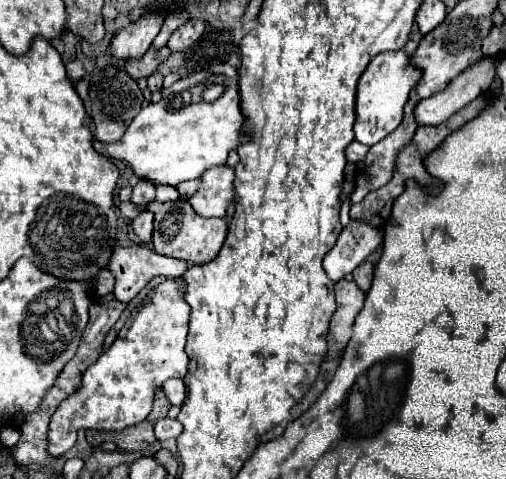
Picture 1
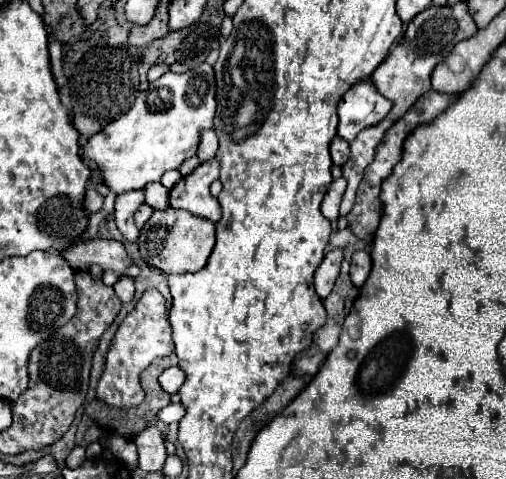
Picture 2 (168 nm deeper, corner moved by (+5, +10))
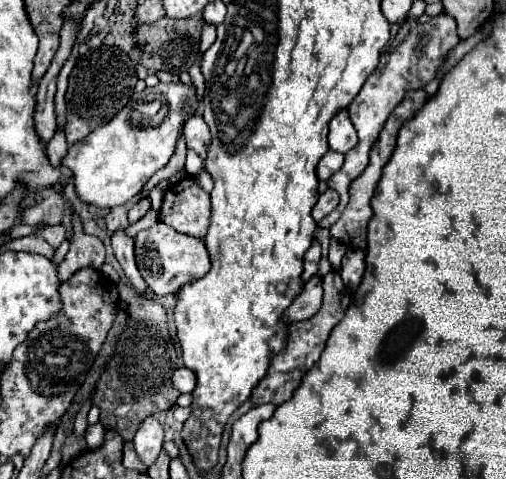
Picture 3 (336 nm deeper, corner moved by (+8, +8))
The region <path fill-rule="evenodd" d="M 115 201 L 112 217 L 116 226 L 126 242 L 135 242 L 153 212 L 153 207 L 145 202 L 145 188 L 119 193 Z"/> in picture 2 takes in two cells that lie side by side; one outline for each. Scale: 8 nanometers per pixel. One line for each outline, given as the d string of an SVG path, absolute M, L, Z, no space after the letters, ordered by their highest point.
M145 188L117 194L112 217L121 231L123 239L136 241L139 238L139 230L133 221L134 213L145 202Z
M144 202L140 205L140 208L134 213L133 221L138 230L143 230L143 226L146 221L150 219L153 212L153 207L148 205L148 203Z

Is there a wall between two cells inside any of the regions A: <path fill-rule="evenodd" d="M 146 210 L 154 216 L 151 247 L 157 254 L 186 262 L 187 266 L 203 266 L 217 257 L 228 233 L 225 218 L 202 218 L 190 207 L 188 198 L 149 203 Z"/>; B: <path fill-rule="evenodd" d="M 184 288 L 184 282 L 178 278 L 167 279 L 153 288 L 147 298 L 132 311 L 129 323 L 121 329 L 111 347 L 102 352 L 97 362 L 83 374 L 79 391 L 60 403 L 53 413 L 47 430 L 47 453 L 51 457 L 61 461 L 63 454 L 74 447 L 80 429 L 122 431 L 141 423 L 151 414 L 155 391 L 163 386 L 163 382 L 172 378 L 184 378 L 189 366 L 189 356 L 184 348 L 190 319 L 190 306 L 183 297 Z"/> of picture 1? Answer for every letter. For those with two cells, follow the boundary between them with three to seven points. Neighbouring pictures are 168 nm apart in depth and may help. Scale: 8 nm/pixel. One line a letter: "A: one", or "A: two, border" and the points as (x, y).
A: one
B: one

